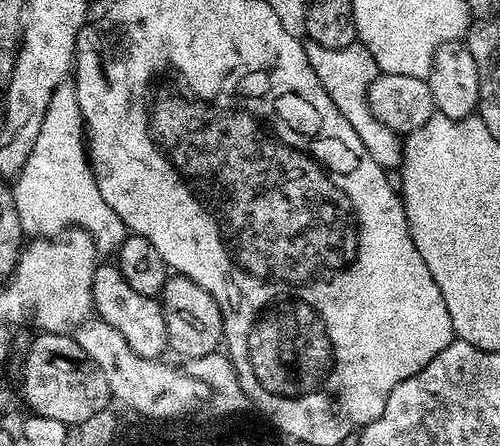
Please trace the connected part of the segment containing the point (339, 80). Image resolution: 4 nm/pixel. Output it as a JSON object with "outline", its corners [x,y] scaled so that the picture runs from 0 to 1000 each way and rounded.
{"outline":[[[618,92],[610,96],[610,117],[614,137],[622,137],[622,155],[630,155],[630,173],[638,173],[646,200],[654,200],[654,217],[662,217],[662,226],[670,226],[670,244],[694,262],[694,280],[710,289],[734,343],[742,343],[746,359],[766,377],[800,377],[804,314],[794,298],[750,267],[736,235],[736,200],[758,166],[750,128],[742,128],[718,92],[686,110],[646,110],[646,101]]]}

